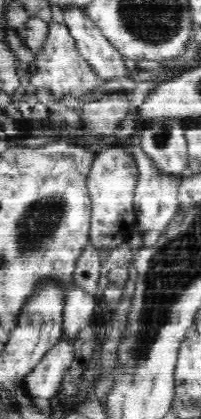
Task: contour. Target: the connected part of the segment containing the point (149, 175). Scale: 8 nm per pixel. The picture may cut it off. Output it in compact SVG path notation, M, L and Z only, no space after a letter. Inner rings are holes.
M138 141L128 142L129 152L134 156L139 171L138 183L135 189L135 214L137 215L138 230L144 232L165 232L169 222L175 218L175 214L179 212L179 201L177 200L178 186L173 179L165 177L156 172L155 167L151 164L151 159L147 154L143 153Z

